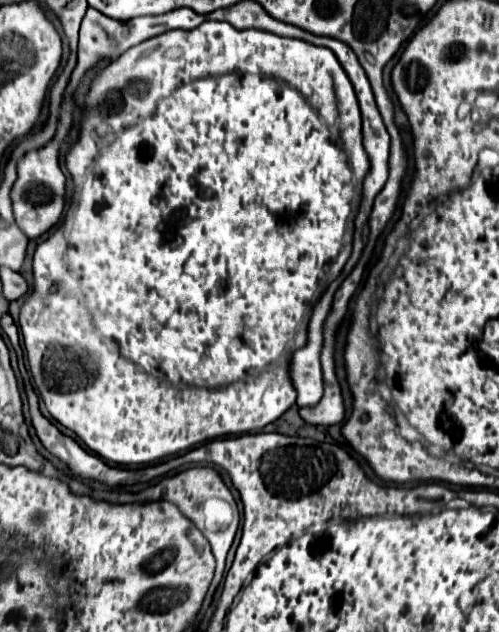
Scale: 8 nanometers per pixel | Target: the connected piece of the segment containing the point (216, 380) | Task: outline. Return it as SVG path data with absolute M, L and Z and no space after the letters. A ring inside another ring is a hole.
M204 22L194 30L170 30L166 34L144 40L138 46L124 52L118 60L110 62L94 78L81 115L80 140L66 154L66 168L74 185L70 207L64 222L48 240L38 244L34 252L34 292L26 298L18 322L24 336L24 346L34 376L34 384L52 418L58 420L62 426L70 428L72 432L76 432L76 436L98 456L114 464L126 466L150 464L220 436L256 432L266 424L274 422L276 418L280 418L296 402L296 390L289 375L290 358L307 342L307 326L296 326L300 324L318 288L318 276L324 276L326 268L330 266L330 272L323 283L331 283L340 275L351 255L354 227L351 227L353 223L348 223L349 227L346 229L346 220L354 221L348 219L350 202L357 200L357 203L360 203L362 180L370 168L368 156L362 146L362 118L358 100L334 52L330 52L328 48L316 48L314 44L308 44L304 40L282 38L272 32L236 30L228 22ZM308 62L322 62L334 76L334 92L340 114L338 128L342 148L346 154L342 152L338 138L330 134L328 126L322 122L318 112L304 100L302 86ZM98 132L108 132L110 136L114 136L114 140L106 144L104 136L100 136ZM346 156L354 172L354 186L350 182L352 172L348 168Z

